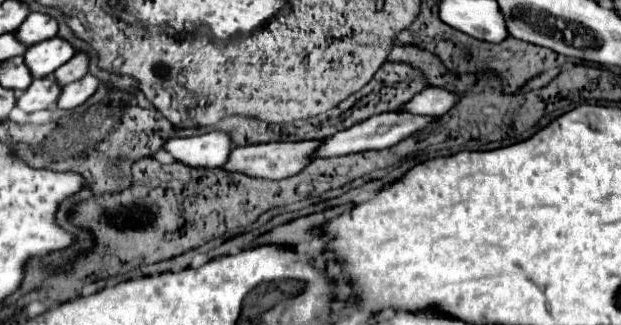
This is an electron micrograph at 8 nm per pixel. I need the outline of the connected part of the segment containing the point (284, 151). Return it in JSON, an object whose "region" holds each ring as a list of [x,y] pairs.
{"region":[[[318,141],[258,143],[232,147],[228,161],[222,167],[226,171],[238,171],[248,177],[284,179],[302,171],[302,165],[310,163],[310,153],[314,153],[314,145],[318,145]]]}

